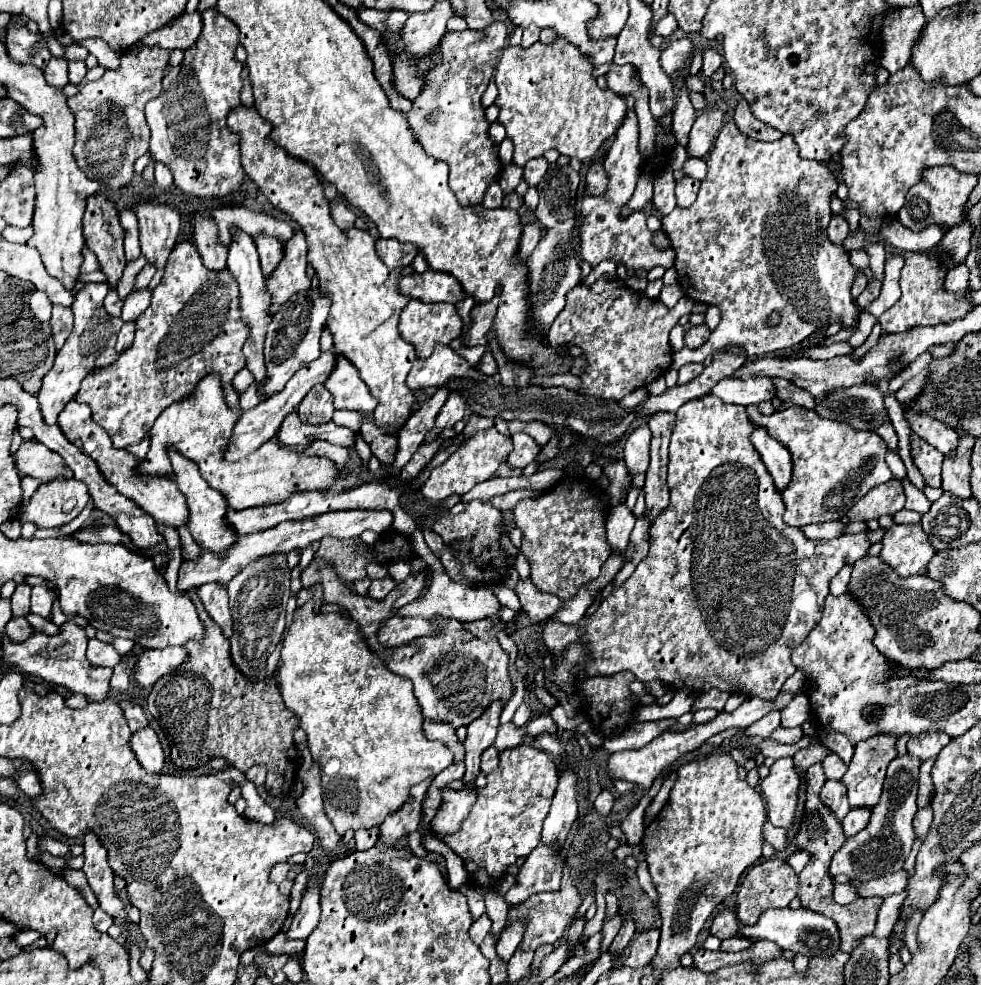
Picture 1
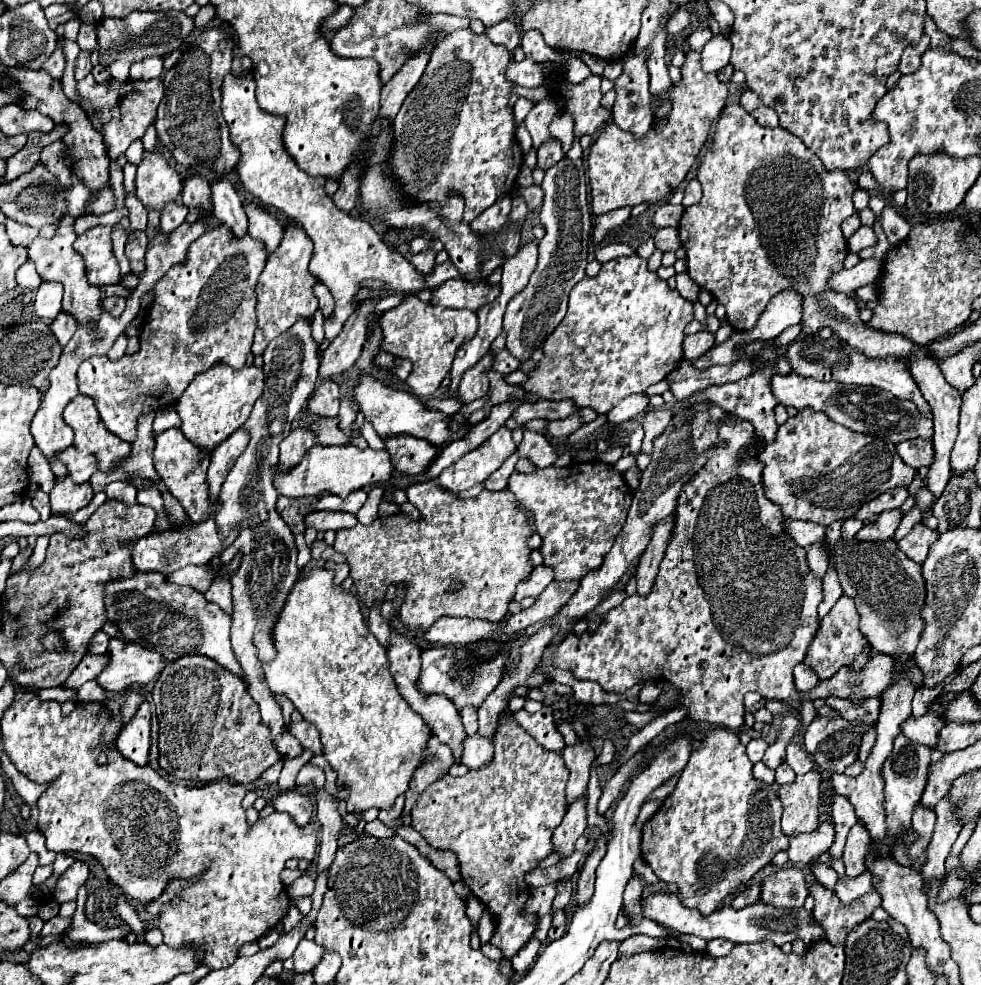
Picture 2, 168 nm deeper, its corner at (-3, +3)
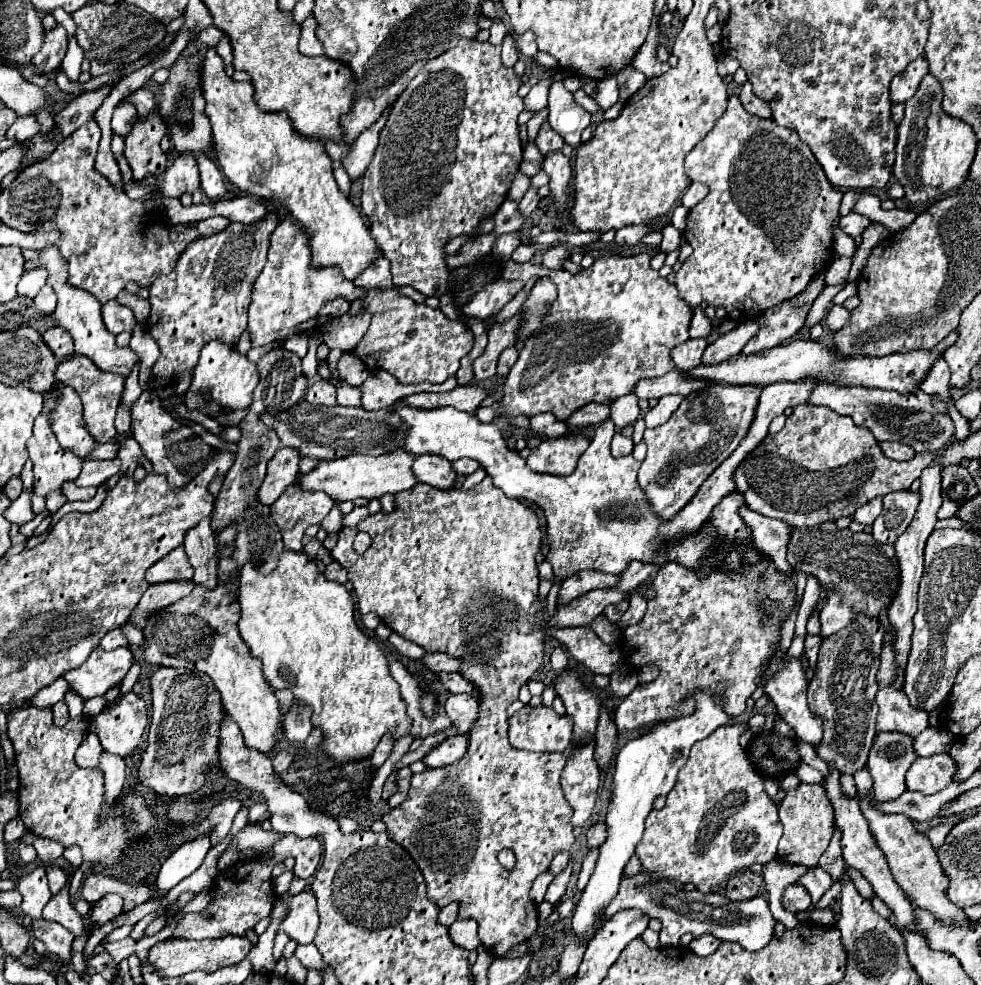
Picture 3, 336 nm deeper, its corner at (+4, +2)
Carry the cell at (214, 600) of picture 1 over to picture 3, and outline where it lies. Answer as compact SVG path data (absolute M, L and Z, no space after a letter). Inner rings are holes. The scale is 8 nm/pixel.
M210 519L198 523L196 529L188 531L184 539L186 555L194 567L194 583L204 585L206 589L214 589L218 585L218 555L216 555L216 539L210 529Z

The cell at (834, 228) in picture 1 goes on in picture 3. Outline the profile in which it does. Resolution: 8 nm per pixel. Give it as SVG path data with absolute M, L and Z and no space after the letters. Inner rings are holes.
M848 213L846 217L840 217L840 229L850 237L862 235L864 227L868 227L868 225L870 225L870 219L864 215L858 215L858 213Z

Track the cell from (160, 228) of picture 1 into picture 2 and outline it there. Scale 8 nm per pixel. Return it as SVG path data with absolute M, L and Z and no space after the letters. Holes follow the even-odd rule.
M145 150L143 160L137 166L135 184L137 198L157 212L181 194L181 174L163 158L161 152Z

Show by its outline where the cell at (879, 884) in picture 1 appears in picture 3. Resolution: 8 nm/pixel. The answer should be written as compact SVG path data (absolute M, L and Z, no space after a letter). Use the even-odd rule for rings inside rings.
M818 867L818 869L810 871L810 873L806 873L798 883L804 885L804 887L808 889L808 893L810 893L812 899L810 907L812 907L813 905L816 905L816 901L834 885L834 879Z

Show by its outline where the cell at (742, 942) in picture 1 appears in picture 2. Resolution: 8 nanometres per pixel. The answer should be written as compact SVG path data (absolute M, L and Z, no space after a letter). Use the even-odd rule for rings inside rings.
M709 940L705 950L707 950L711 956L725 956L725 954L731 952L733 946L735 946L735 944L733 944L733 942L727 942L727 940Z

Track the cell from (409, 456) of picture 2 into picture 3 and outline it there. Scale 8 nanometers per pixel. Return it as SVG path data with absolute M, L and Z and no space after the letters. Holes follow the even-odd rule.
M416 455L412 463L412 473L420 483L428 483L438 489L450 489L456 481L448 459L440 455Z

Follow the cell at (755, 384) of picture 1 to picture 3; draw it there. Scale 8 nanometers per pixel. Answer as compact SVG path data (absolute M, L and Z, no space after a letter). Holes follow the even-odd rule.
M818 383L806 403L824 405L838 415L848 415L854 419L856 425L866 427L876 437L876 441L906 443L918 455L938 451L954 437L952 419L940 415L936 409L930 409L930 395L922 391L914 391L912 395L900 395L896 391L880 391L866 387L832 387L828 383Z

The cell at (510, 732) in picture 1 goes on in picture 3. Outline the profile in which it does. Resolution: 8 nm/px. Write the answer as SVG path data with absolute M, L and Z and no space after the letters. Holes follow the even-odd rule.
M524 705L508 721L510 743L516 749L542 753L564 751L572 735L572 719L568 719L568 715L558 715L554 709L548 709L544 705Z

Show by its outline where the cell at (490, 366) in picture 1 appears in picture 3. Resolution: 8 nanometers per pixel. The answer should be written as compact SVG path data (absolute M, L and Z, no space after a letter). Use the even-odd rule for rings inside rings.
M508 347L508 349L504 349L502 351L502 355L500 355L500 359L498 359L498 377L506 377L508 375L508 371L510 371L510 367L516 363L516 359L518 359L518 349L516 347Z

